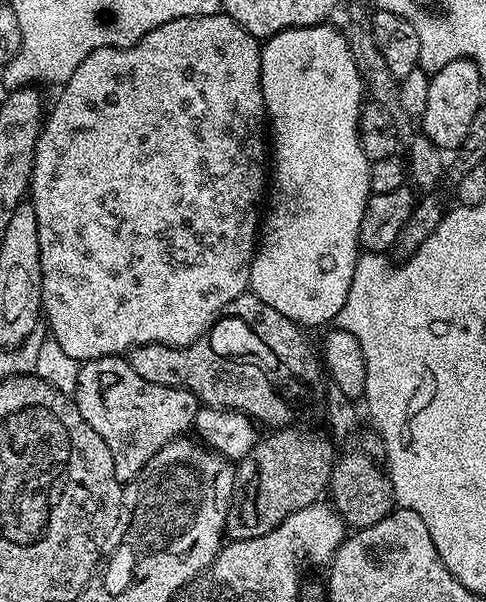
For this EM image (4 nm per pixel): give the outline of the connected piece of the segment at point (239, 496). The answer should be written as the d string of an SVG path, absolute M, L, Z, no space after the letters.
M300 425L281 427L268 433L265 439L263 436L248 456L239 460L236 492L232 494L224 526L229 540L262 537L270 533L270 529L282 525L290 513L298 513L298 509L321 502L338 458L338 451L332 448L333 440L325 435L303 431Z

